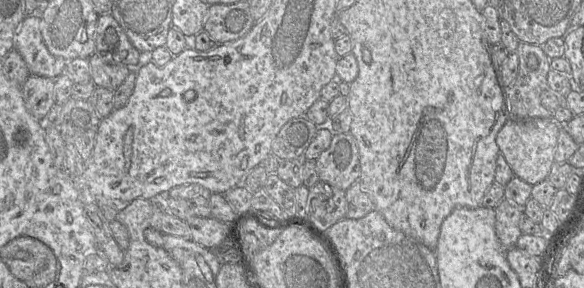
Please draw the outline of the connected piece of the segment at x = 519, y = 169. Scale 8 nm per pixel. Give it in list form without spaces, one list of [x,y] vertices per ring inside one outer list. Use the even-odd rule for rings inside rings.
[[[508,119],[496,136],[496,143],[515,176],[535,185],[545,179],[555,163],[560,125],[553,119]]]

